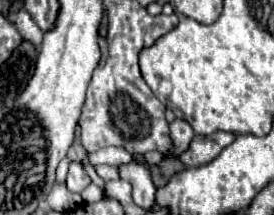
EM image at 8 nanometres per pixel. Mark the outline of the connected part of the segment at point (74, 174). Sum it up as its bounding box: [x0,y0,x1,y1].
[65,161,91,193]

